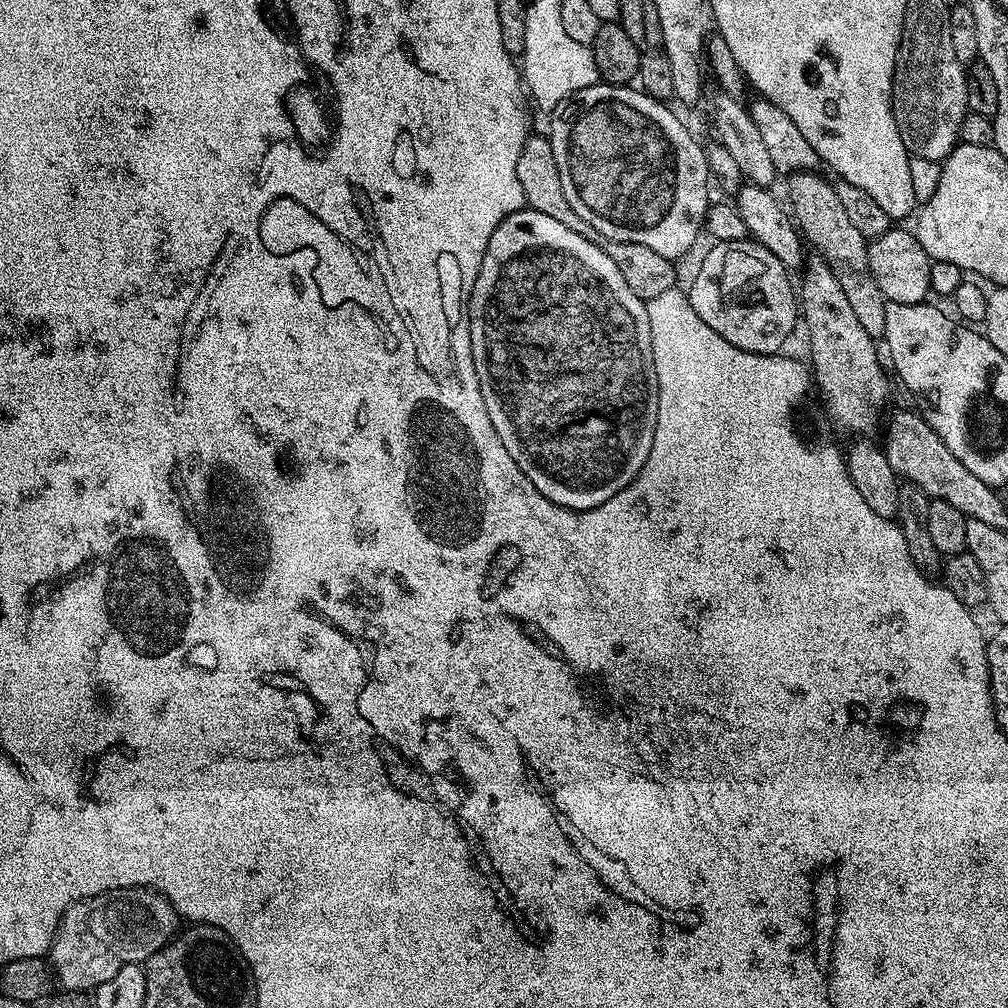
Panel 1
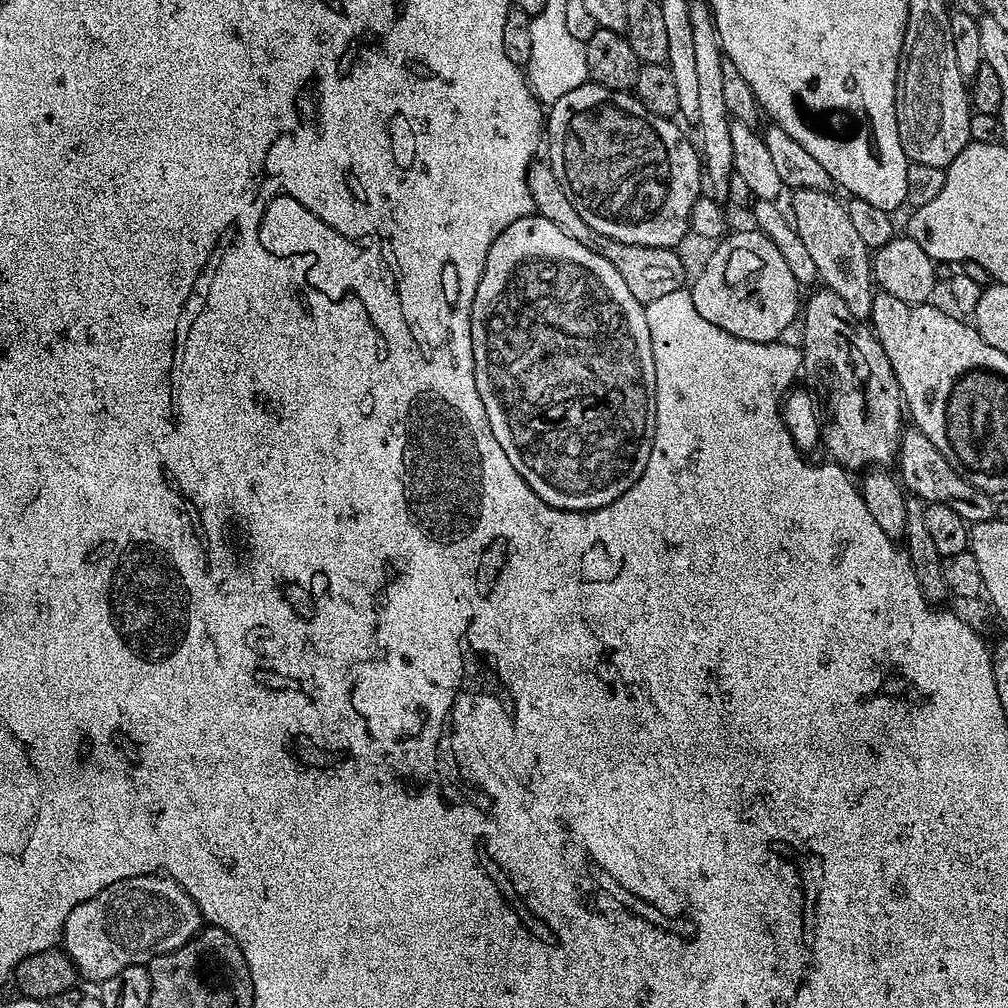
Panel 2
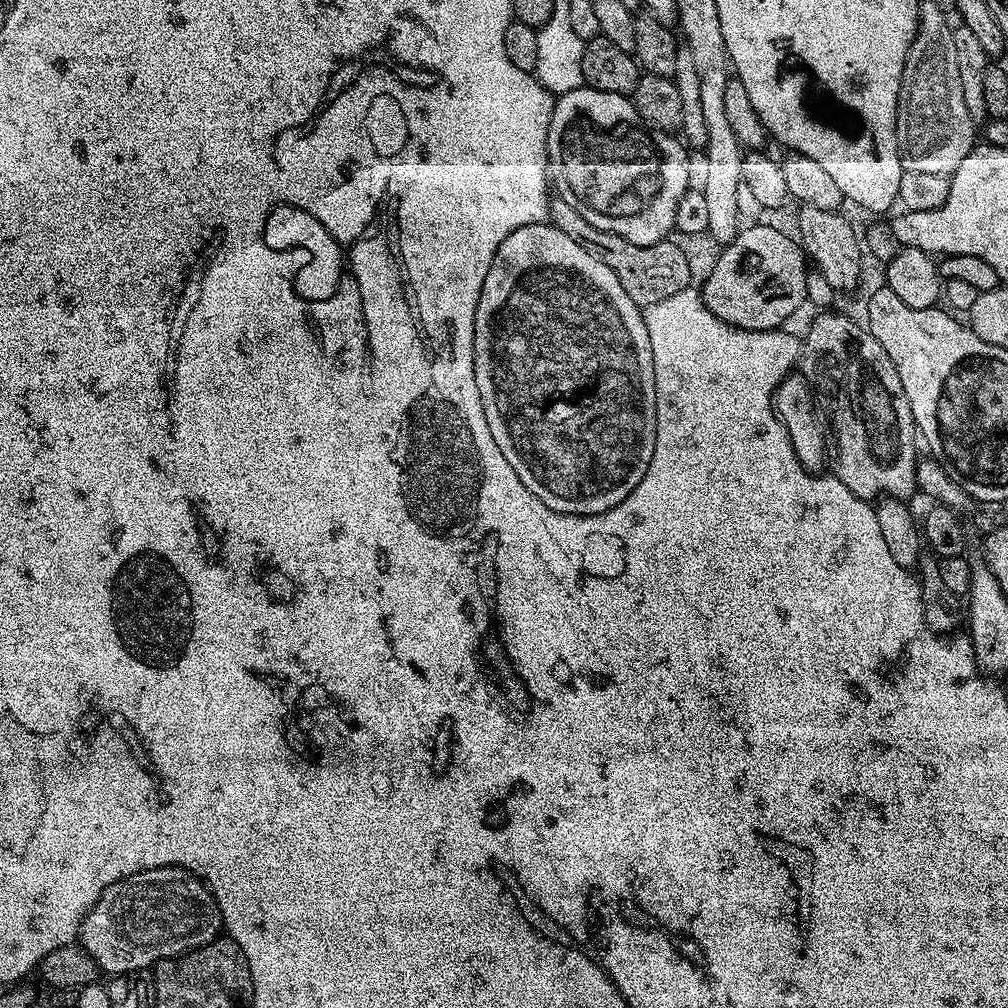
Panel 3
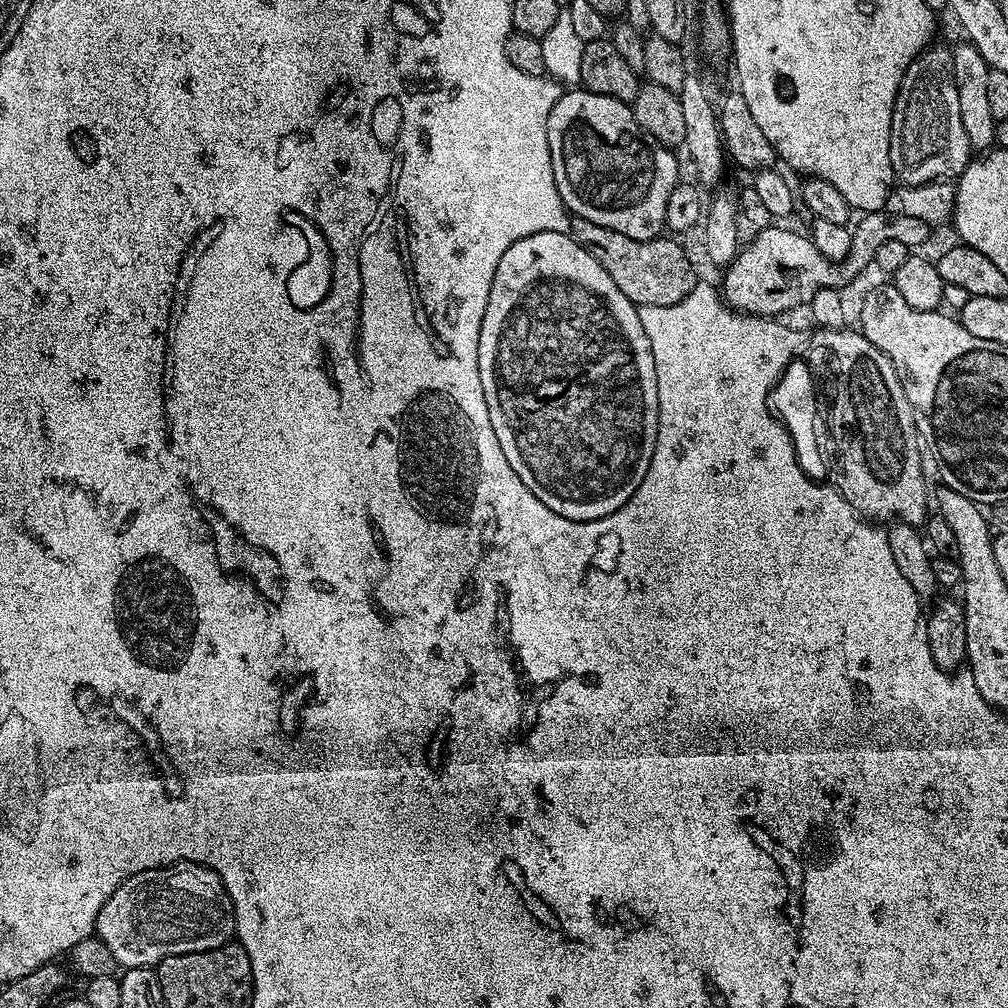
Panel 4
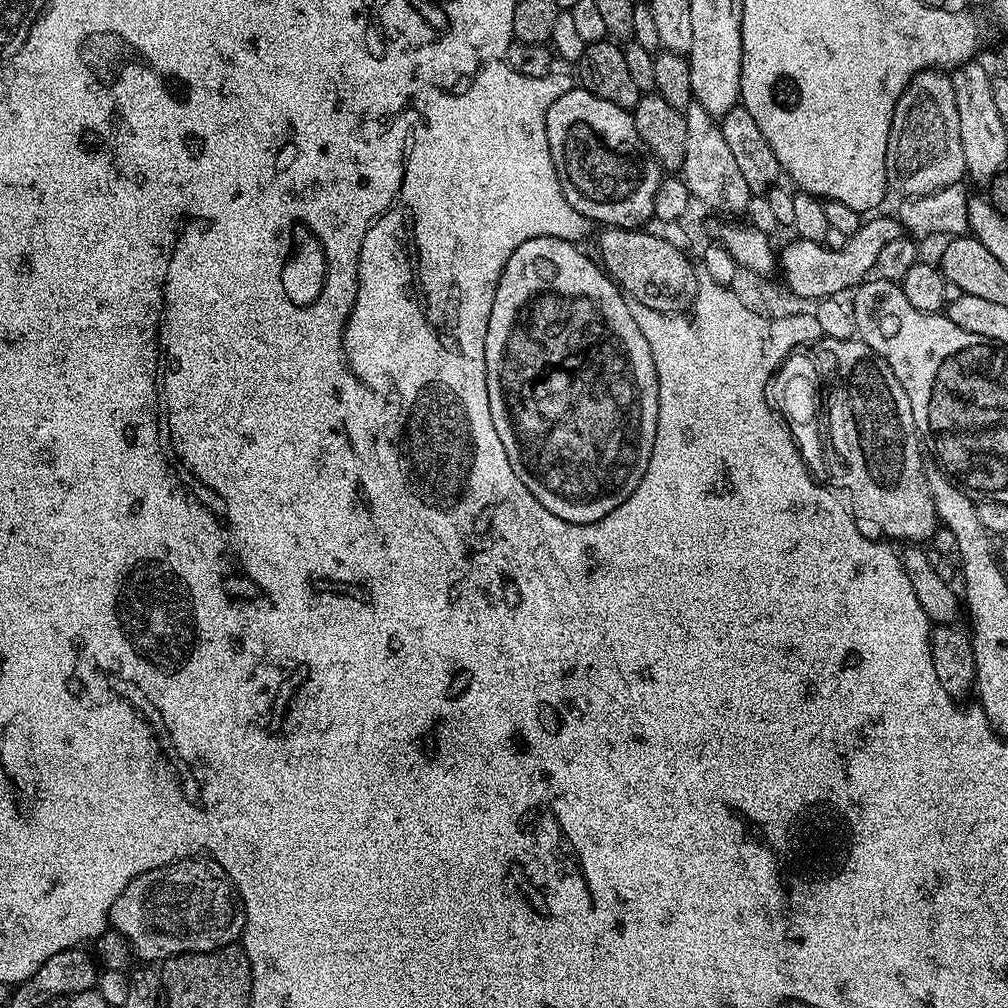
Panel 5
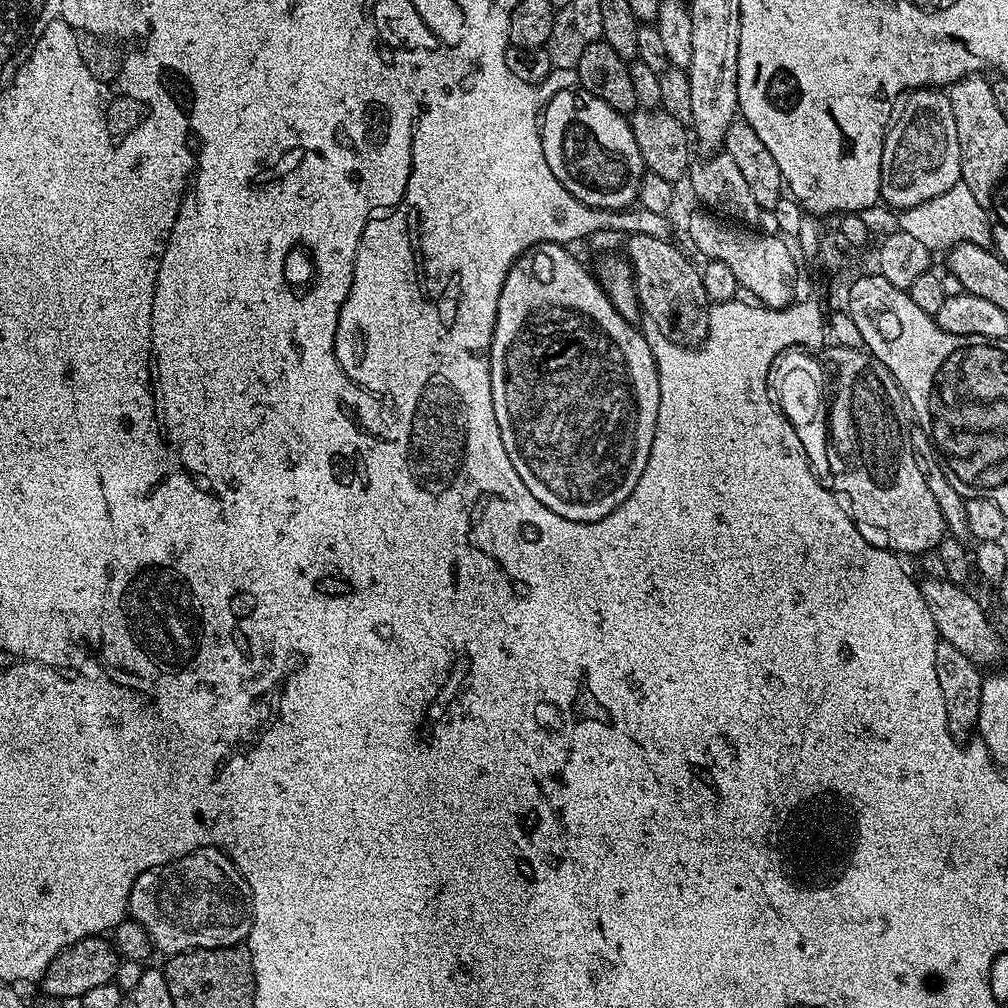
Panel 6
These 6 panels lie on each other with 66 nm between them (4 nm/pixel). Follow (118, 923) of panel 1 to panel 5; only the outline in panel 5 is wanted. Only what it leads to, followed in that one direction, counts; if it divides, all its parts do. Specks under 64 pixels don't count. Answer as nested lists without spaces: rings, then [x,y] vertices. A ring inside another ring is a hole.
[[[185,858],[135,876],[126,890],[118,894],[110,913],[110,924],[126,941],[134,956],[136,951],[138,959],[163,962],[169,956],[180,956],[184,952],[214,952],[239,941],[244,930],[244,904],[232,885],[232,879],[215,860]]]

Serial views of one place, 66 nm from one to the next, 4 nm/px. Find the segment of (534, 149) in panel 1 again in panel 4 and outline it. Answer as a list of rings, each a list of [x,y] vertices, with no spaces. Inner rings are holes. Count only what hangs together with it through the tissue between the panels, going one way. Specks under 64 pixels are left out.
[[[573,219],[570,224],[572,239],[582,246],[582,250],[590,253],[614,278],[618,290],[626,294],[632,303],[641,304],[677,304],[682,298],[693,295],[696,284],[696,272],[692,269],[692,260],[684,253],[679,239],[657,238],[655,240],[635,240],[626,238],[626,234],[618,234],[618,230],[610,230],[606,226],[598,226],[589,220]]]

